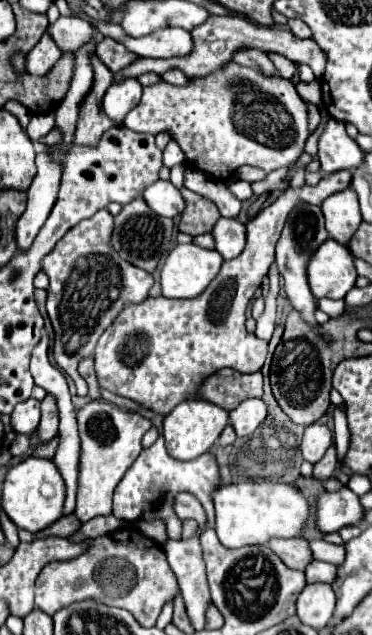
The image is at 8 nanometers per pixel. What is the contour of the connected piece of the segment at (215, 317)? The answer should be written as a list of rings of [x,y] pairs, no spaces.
[[[340,170],[336,174],[324,176],[316,186],[304,184],[300,188],[284,190],[270,206],[260,210],[258,216],[246,224],[246,246],[242,254],[232,260],[226,260],[224,266],[220,268],[220,274],[210,282],[210,286],[200,296],[188,298],[188,300],[170,300],[170,298],[158,296],[158,298],[146,298],[140,304],[132,304],[124,308],[116,316],[116,320],[106,328],[106,332],[100,336],[100,342],[94,348],[94,368],[96,368],[98,384],[114,394],[120,394],[138,402],[146,410],[166,416],[180,402],[194,400],[204,378],[208,378],[220,368],[234,368],[240,372],[258,372],[264,366],[264,360],[268,354],[268,342],[258,340],[254,334],[246,330],[244,312],[256,288],[260,286],[262,278],[268,274],[270,264],[274,262],[274,246],[276,246],[276,240],[280,238],[284,222],[292,212],[292,208],[298,206],[300,202],[320,206],[328,196],[346,190],[350,186],[350,178],[352,174],[348,170]]]

